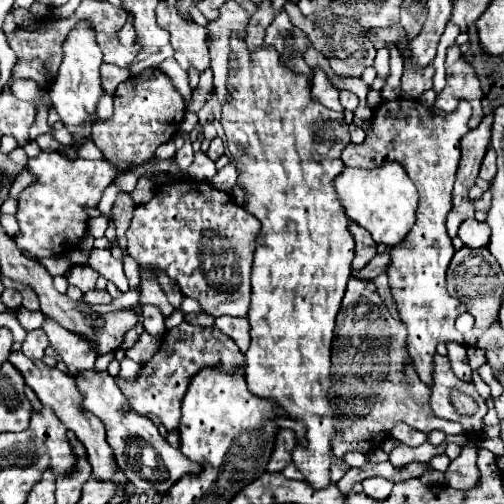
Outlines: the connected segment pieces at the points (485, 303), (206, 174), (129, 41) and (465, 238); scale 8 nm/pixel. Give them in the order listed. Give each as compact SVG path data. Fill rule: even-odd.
M495 294L472 299L472 303L468 303L468 313L474 315L476 327L486 329L490 323L493 323L498 317L501 303L501 297Z
M196 153L192 165L188 167L188 177L194 181L212 181L212 177L218 173L216 163L206 153Z
M129 15L127 22L123 26L123 29L117 33L119 42L124 44L124 46L132 45L136 38L136 32L134 26L132 25L132 16Z
M466 219L458 229L458 237L462 239L464 247L470 247L470 249L486 247L488 235L490 235L490 231L488 231L486 223L480 223L476 219Z

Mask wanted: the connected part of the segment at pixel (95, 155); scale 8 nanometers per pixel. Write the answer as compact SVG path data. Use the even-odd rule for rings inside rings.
M88 141L88 143L84 143L82 147L74 147L74 145L70 145L76 153L78 153L78 157L84 157L84 159L98 159L98 161L102 161L104 159L104 153L94 145L94 141Z

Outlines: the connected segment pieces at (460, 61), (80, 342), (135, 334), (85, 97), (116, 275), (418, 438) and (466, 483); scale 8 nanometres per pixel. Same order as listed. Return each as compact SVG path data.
M454 45L448 49L446 55L446 87L436 95L436 107L444 109L444 111L454 111L456 109L456 99L468 99L474 107L472 113L472 129L478 127L478 123L482 121L484 113L482 113L482 89L480 89L480 81L476 77L474 67L462 57L460 47Z
M52 319L44 321L44 331L50 339L50 345L54 347L54 351L62 357L62 361L68 367L70 375L76 375L84 369L92 369L94 361L96 361L96 345L84 337L84 335L76 335L76 333L68 333L64 327L60 327L58 323L54 323Z
M138 323L136 327L132 327L126 335L124 335L124 341L122 341L122 345L120 345L120 349L130 349L138 339L140 339L140 335L144 333L144 327L142 327L142 323Z
M86 19L78 21L74 29L66 35L66 41L62 45L64 59L58 69L58 77L50 87L50 101L52 107L58 111L62 123L74 133L74 145L82 143L84 139L90 139L90 121L94 119L94 109L104 95L104 89L100 85L100 63L102 63L102 51L96 43L96 33L92 29L92 23Z
M92 249L88 253L88 265L108 281L114 281L114 285L120 289L120 291L128 291L128 279L124 275L124 269L122 261L114 259L112 253L108 249Z
M398 423L398 425L390 431L390 435L392 435L394 439L410 445L410 447L418 447L418 445L422 445L422 443L426 441L426 433L416 431L416 429L412 429L412 427L404 425L404 423Z
M466 445L462 449L462 453L446 469L446 483L450 487L456 487L456 489L462 491L466 487L472 487L472 483L476 483L476 479L478 479L476 447L474 445Z

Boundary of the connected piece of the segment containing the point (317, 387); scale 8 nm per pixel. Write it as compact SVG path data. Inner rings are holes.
M236 33L232 35L230 41L232 47L232 61L230 61L230 77L228 77L228 91L232 95L232 101L228 105L222 107L222 127L228 139L228 149L232 153L232 157L238 161L236 169L238 169L238 183L246 189L246 205L244 209L248 209L260 223L260 235L258 235L258 243L256 243L256 253L254 253L254 265L252 265L252 303L250 303L250 311L248 311L248 321L250 321L250 335L252 335L252 343L246 351L246 383L248 389L258 395L260 399L268 399L272 403L276 403L276 407L282 409L282 413L298 423L306 425L306 445L296 445L292 451L292 461L296 465L296 469L300 469L304 477L304 481L308 481L310 487L314 489L324 489L330 487L330 463L332 463L332 437L336 435L336 427L334 427L334 417L336 417L336 407L334 401L330 399L330 389L332 389L332 361L330 361L330 349L332 349L332 339L334 339L334 323L336 323L336 315L340 311L340 303L344 297L344 289L348 283L348 277L352 275L352 259L354 259L354 239L348 231L348 217L344 215L344 207L336 195L334 189L334 177L344 169L344 163L340 161L340 151L344 149L344 145L348 145L350 141L350 133L348 133L348 125L344 123L344 115L336 113L332 109L320 107L318 103L312 103L310 97L310 83L308 79L304 79L304 75L292 75L292 71L288 71L284 65L280 65L276 51L272 51L270 47L262 47L256 53L250 53L246 43L238 41Z

